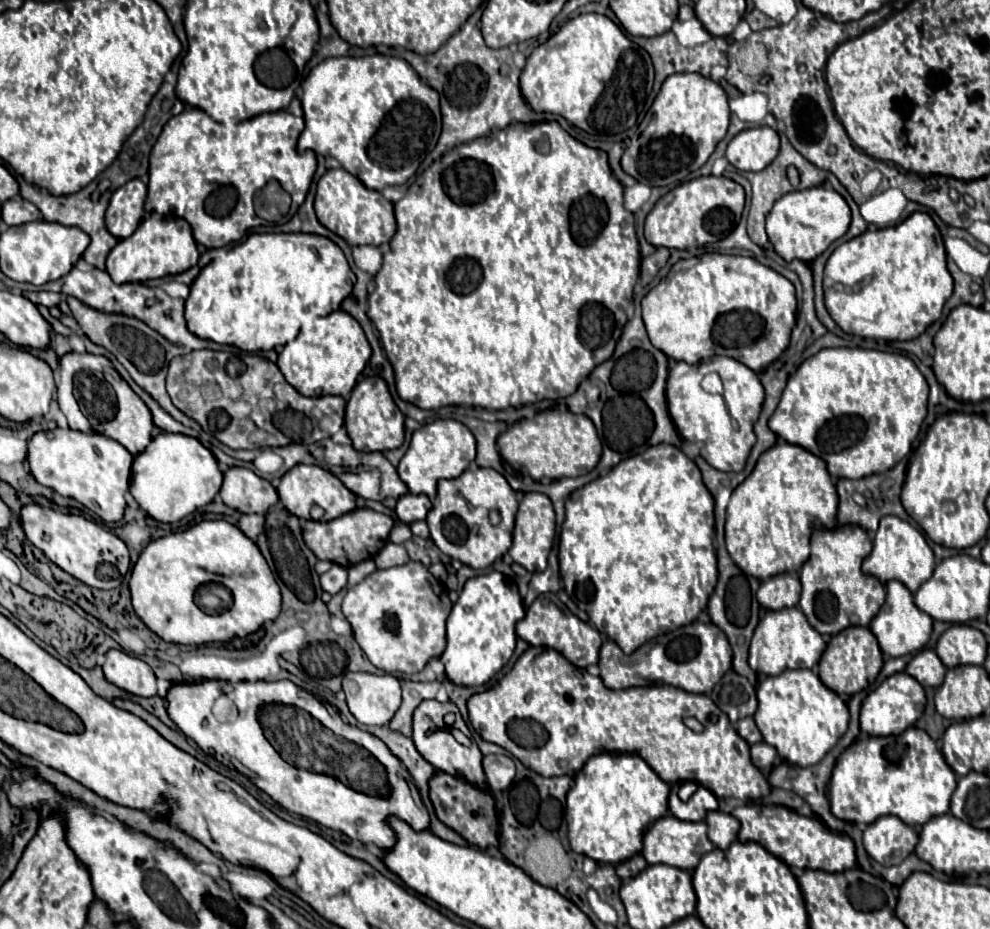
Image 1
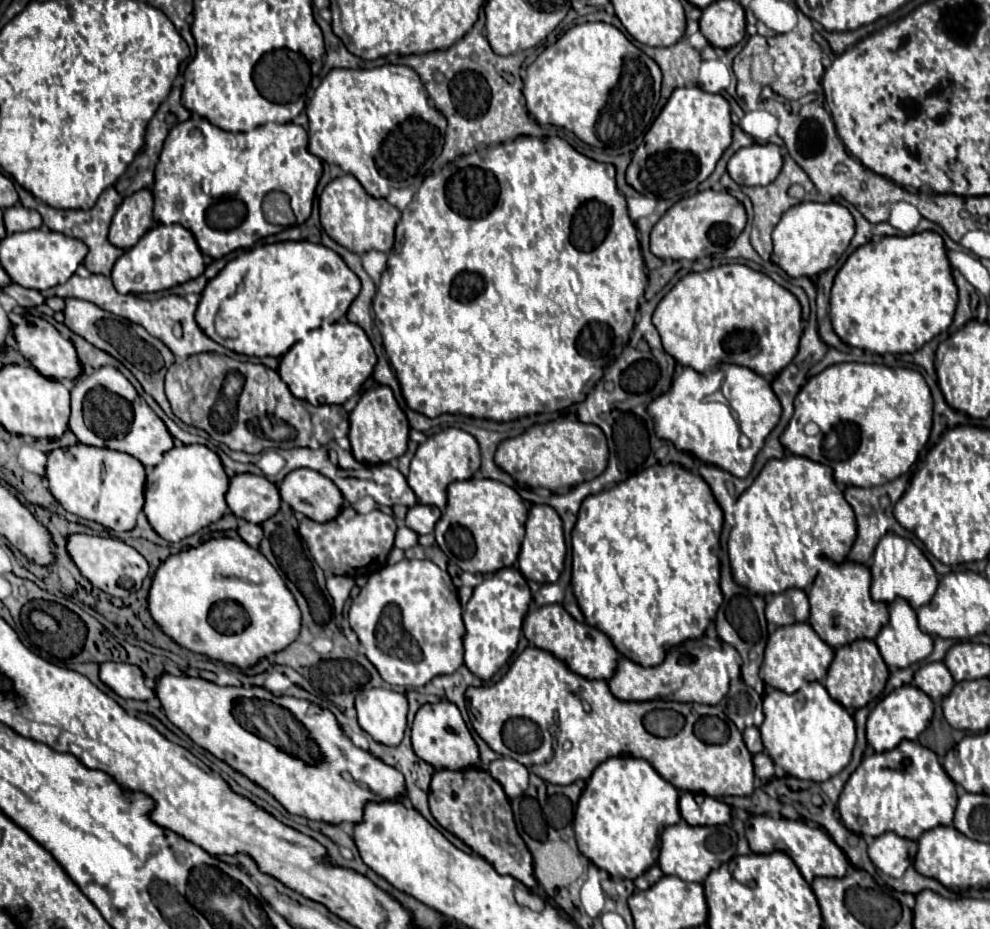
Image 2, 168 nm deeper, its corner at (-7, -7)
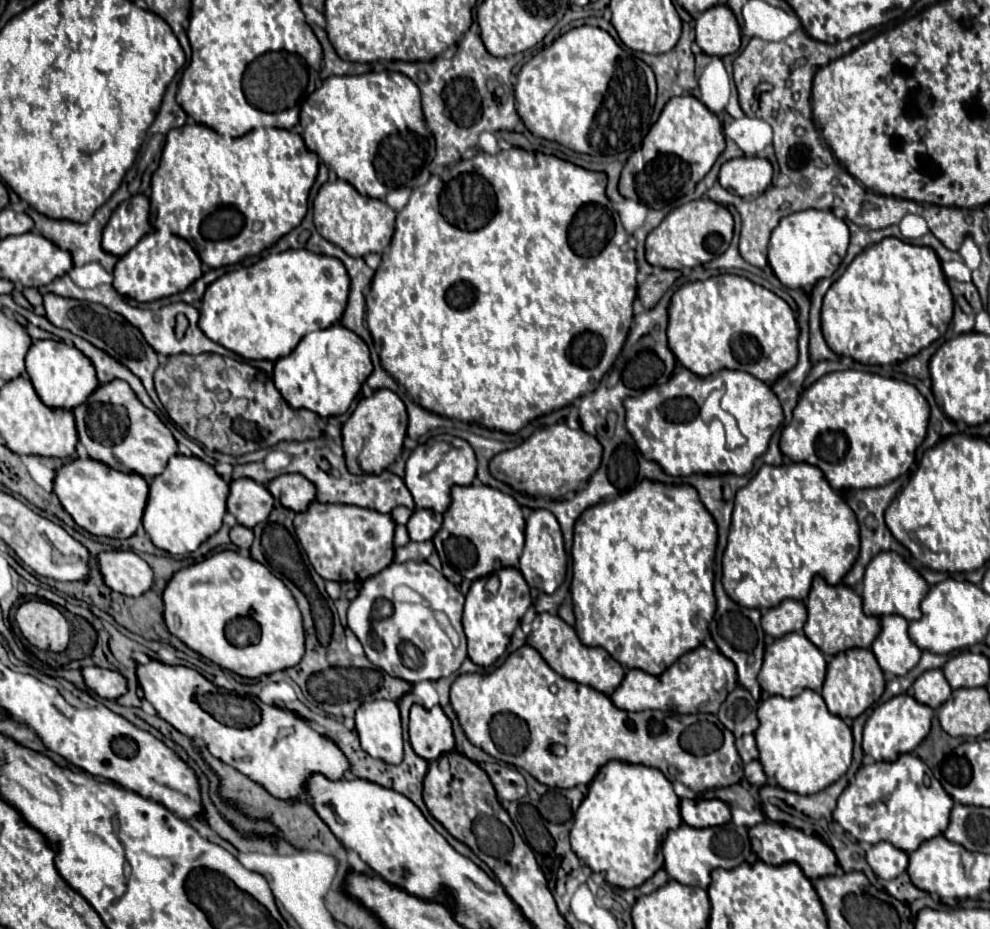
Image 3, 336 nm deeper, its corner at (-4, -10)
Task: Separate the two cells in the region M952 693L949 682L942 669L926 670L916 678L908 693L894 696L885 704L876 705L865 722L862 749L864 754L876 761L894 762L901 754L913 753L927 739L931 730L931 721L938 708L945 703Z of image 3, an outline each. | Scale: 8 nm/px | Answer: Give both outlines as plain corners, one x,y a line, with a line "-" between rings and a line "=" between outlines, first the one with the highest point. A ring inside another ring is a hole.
934,669
921,673
910,687
909,693
917,702
929,706
937,713
938,708
951,697
952,688
942,669
=
909,692
894,696
885,704
876,705
867,718
862,733
864,754
872,756
876,761
890,763
901,754
913,753
927,739
935,714
929,706
917,702

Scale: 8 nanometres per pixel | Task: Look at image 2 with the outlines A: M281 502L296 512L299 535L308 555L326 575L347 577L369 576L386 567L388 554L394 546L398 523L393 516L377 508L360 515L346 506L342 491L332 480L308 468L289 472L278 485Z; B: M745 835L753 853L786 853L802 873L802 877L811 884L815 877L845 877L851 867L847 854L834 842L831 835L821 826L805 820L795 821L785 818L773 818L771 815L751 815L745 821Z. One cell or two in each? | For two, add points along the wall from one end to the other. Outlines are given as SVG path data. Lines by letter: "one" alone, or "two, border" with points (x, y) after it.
A: two, border (345, 505), (334, 518), (326, 522), (317, 522), (304, 514), (296, 514)
B: one

